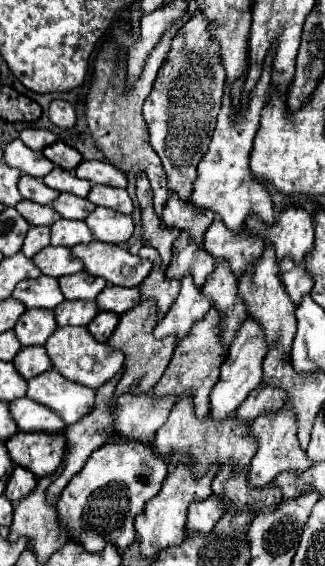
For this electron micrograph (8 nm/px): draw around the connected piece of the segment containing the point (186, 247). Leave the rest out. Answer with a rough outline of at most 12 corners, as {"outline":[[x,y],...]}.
{"outline":[[185,232],[173,244],[167,278],[191,274],[197,288],[215,260]]}

